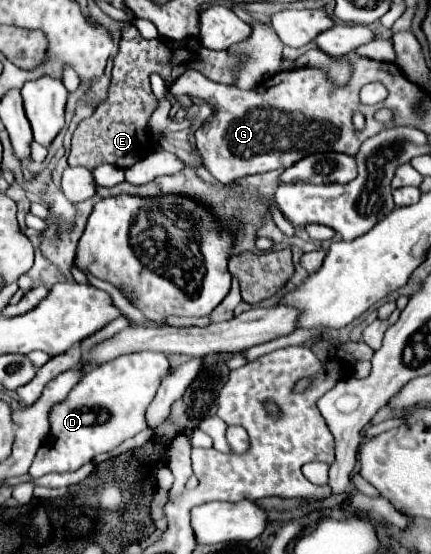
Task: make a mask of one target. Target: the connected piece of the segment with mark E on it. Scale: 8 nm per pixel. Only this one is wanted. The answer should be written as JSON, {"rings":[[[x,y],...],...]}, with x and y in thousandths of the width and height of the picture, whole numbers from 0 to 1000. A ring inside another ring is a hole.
{"rings":[[[304,45],[285,56],[285,67],[290,70],[262,110],[262,143],[253,157],[253,175],[225,190],[211,211],[193,215],[179,226],[169,240],[160,298],[188,298],[216,309],[234,294],[258,294],[281,305],[295,305],[346,276],[350,262],[346,262],[346,244],[336,236],[336,226],[355,197],[364,193],[364,179],[346,150],[350,132],[369,132],[378,139],[387,153],[387,179],[397,188],[408,184],[394,166],[397,153],[429,125],[462,125],[466,132],[476,132],[480,139],[494,139],[508,150],[541,153],[541,132],[545,132],[550,110],[531,103],[527,92],[476,88],[457,67],[434,67],[418,74],[387,70],[346,74],[346,70],[332,70],[323,56]]]}

